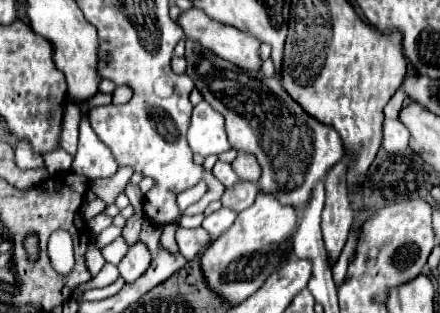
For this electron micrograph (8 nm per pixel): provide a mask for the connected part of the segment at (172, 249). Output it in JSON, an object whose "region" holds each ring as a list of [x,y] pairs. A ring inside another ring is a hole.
{"region":[[[167,225],[163,235],[161,235],[161,247],[165,247],[169,253],[179,253],[177,249],[177,243],[175,243],[175,231],[177,231],[177,225]]]}

